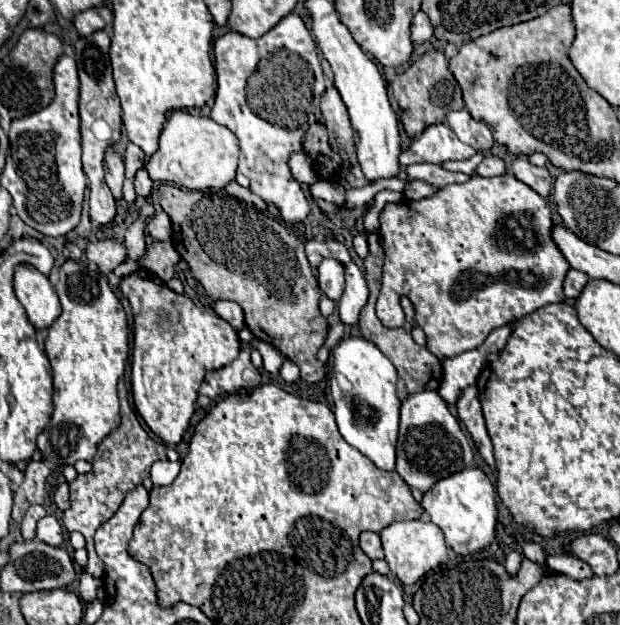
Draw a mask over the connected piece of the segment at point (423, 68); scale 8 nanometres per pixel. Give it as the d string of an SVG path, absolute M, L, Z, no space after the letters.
M431 50L431 52L423 54L417 62L413 62L403 74L399 74L391 82L391 88L393 88L393 96L397 98L399 108L401 108L401 124L411 138L419 136L431 124L445 122L445 118L451 110L463 108L461 88L447 66L447 58L439 50Z

